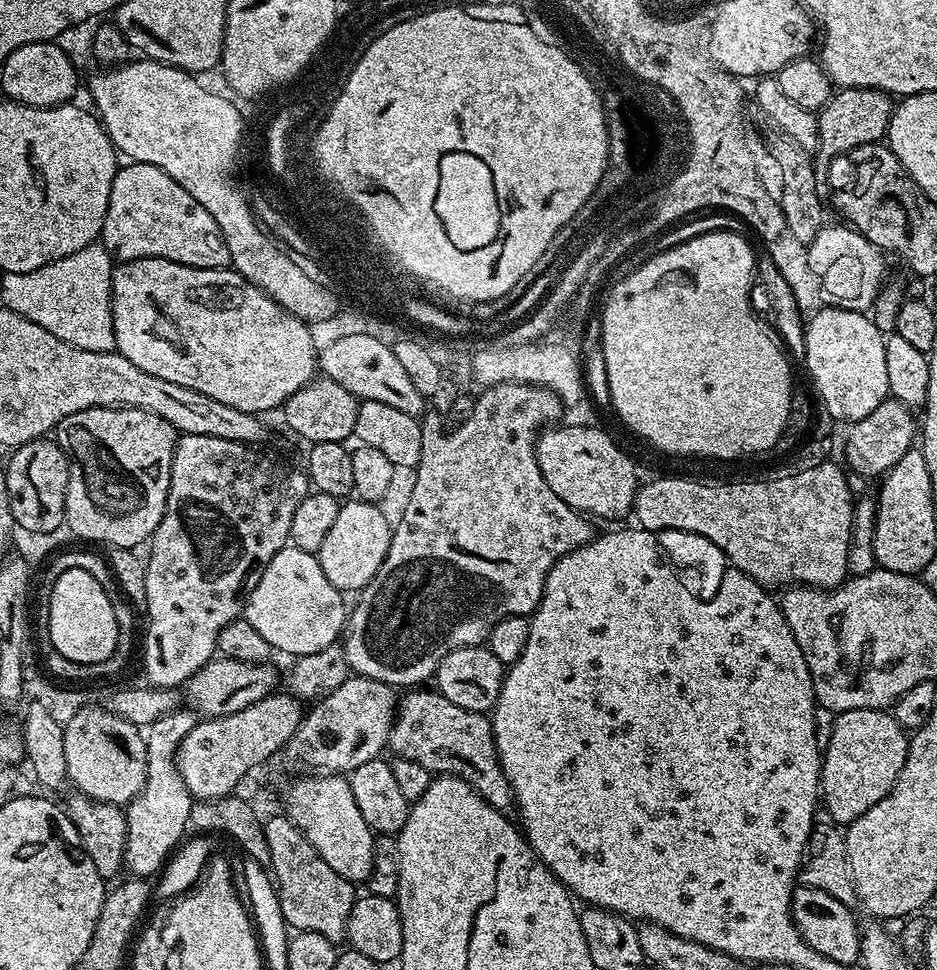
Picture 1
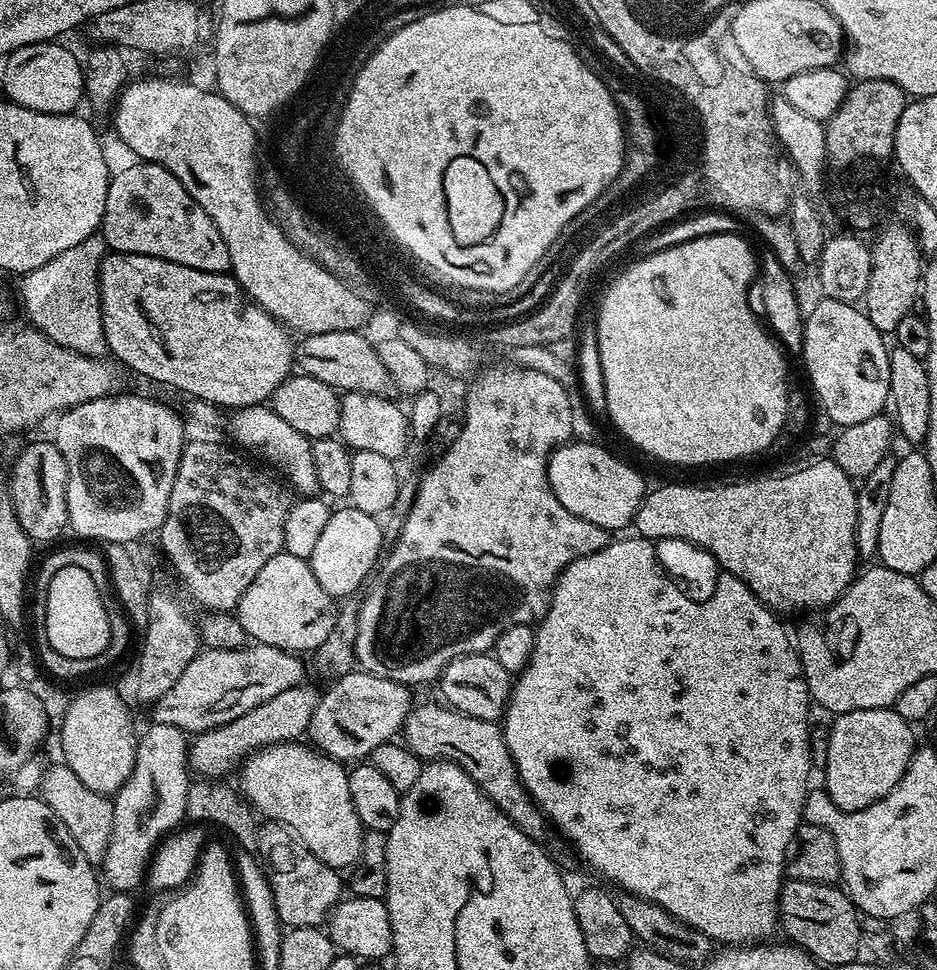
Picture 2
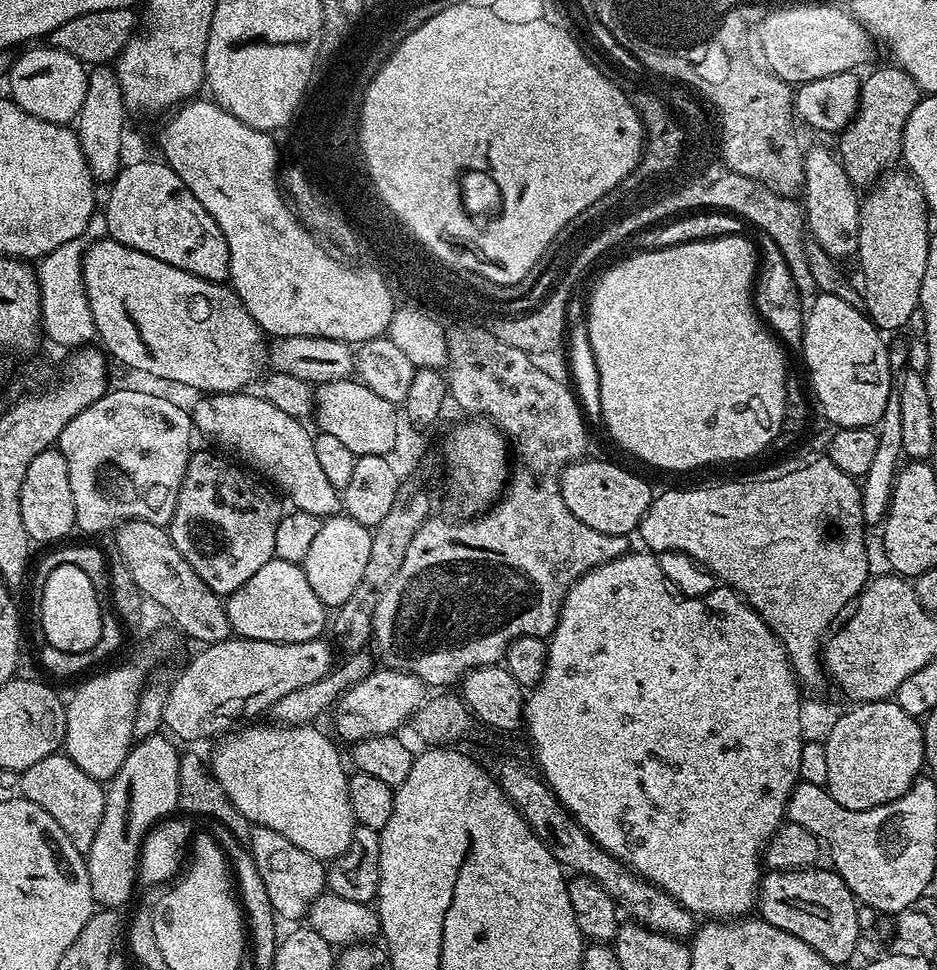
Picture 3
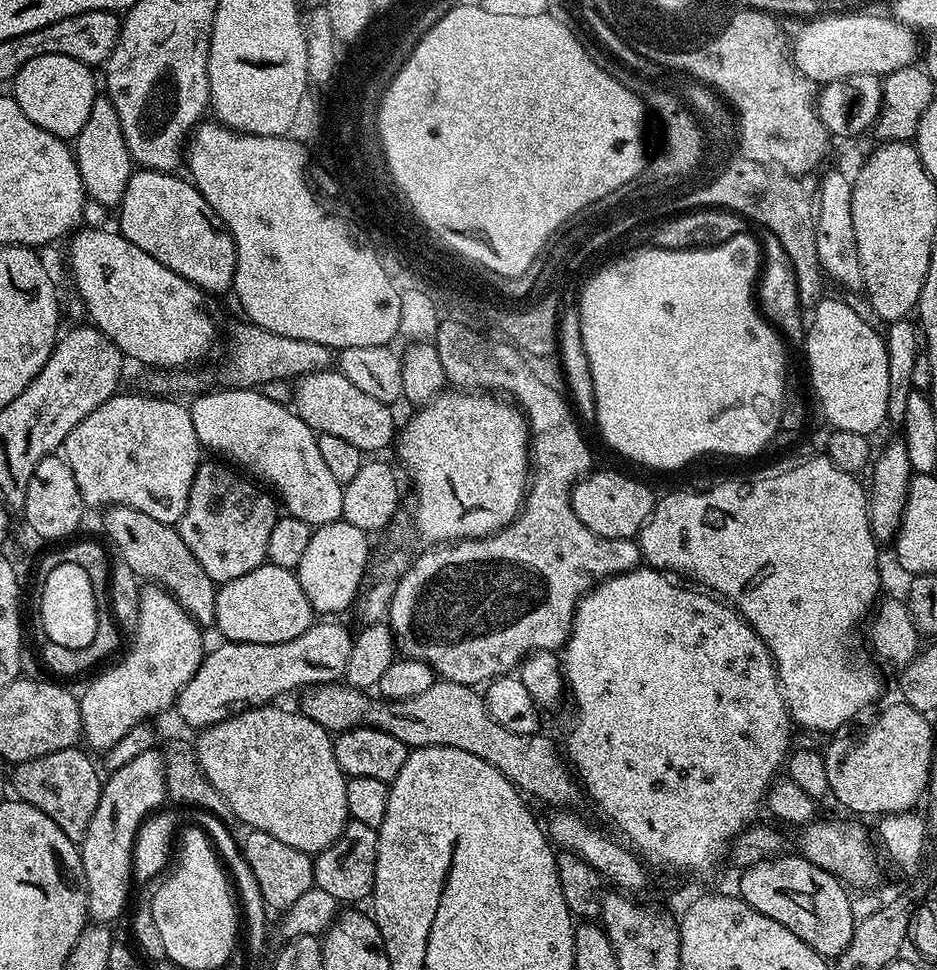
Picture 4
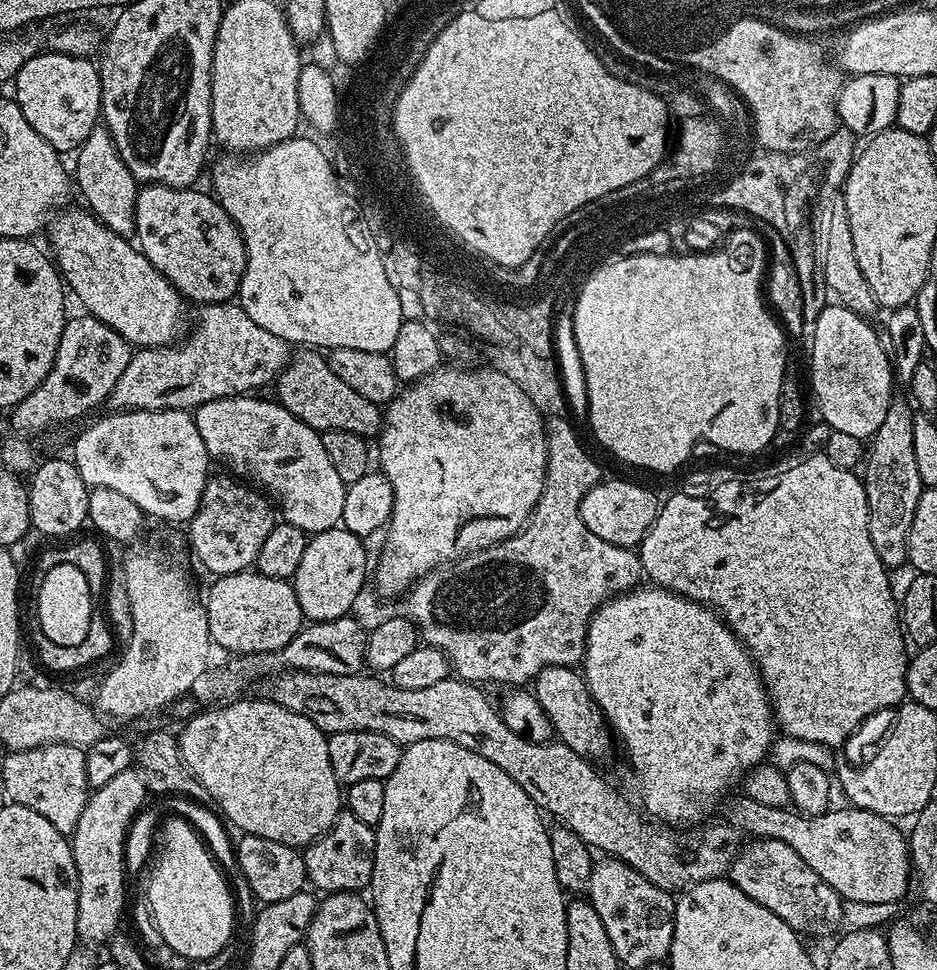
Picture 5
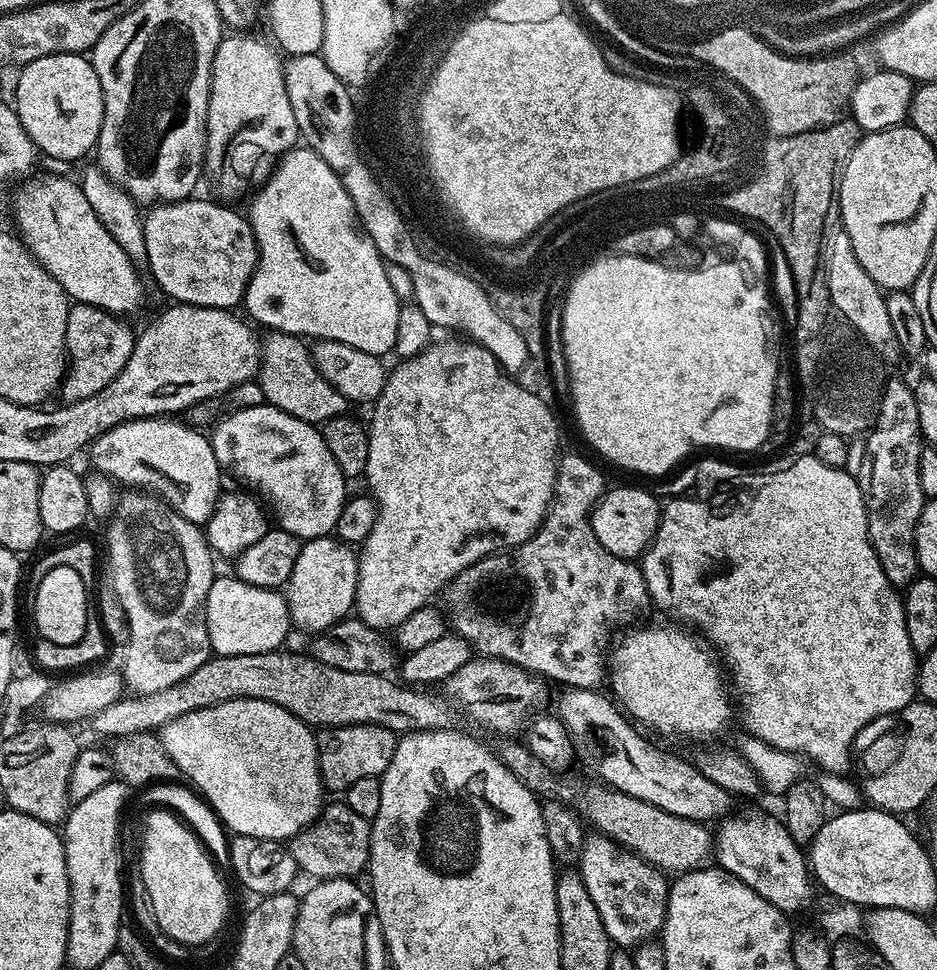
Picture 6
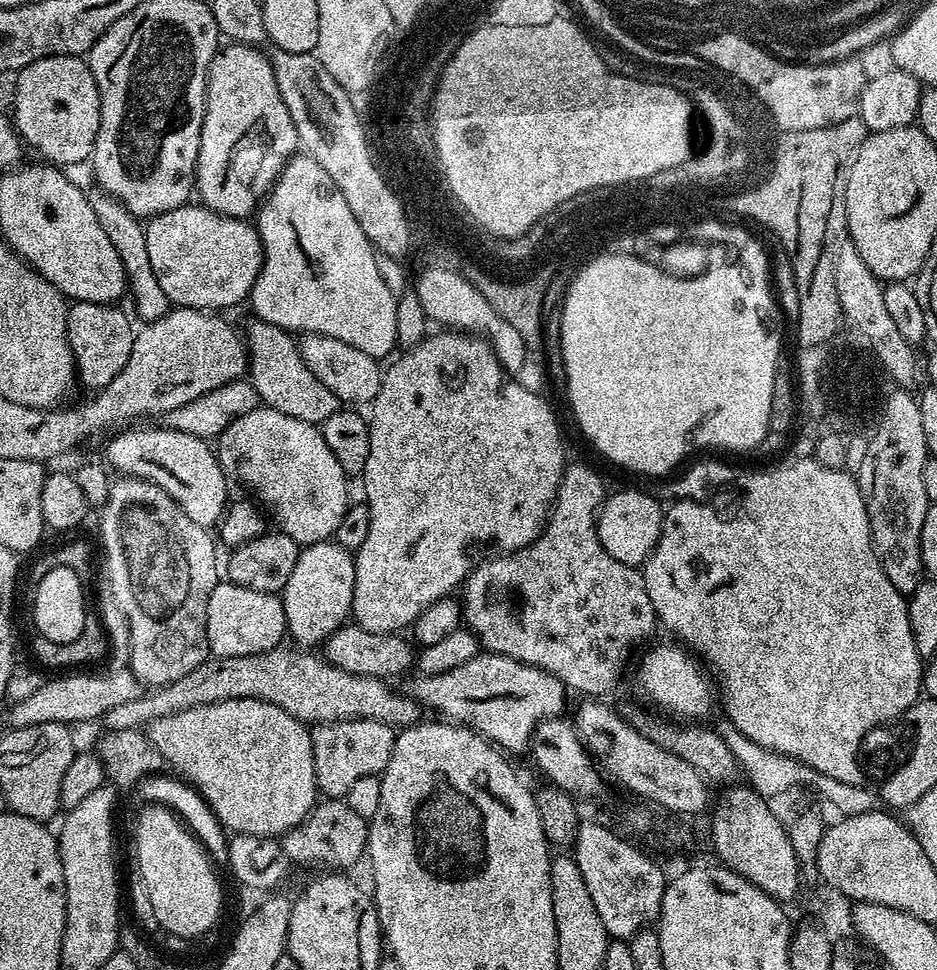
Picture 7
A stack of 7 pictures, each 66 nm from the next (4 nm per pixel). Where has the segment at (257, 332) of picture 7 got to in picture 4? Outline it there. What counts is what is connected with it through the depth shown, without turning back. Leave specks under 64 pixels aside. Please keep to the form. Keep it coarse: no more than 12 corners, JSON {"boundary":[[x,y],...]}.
{"boundary":[[338,370],[311,372],[292,389],[313,432],[380,454],[393,409]]}

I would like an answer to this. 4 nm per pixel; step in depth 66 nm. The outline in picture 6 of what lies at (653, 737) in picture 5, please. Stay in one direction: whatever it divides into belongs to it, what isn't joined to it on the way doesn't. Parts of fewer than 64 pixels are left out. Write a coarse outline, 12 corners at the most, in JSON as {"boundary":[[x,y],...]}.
{"boundary":[[632,628],[606,664],[617,705],[660,736],[704,740],[732,716],[703,635]]}

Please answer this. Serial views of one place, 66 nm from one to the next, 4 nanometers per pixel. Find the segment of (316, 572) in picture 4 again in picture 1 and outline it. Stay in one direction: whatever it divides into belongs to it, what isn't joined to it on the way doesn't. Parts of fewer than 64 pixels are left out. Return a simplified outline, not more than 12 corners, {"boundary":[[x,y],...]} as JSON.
{"boundary":[[341,503],[318,553],[322,574],[356,594],[392,541],[375,503]]}

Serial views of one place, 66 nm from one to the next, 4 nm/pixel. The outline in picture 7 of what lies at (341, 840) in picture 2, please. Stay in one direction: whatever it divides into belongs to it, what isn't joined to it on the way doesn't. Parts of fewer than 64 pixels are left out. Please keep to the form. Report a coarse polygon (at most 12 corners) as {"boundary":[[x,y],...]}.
{"boundary":[[261,700],[146,734],[229,833],[279,838],[318,803],[312,734]]}

